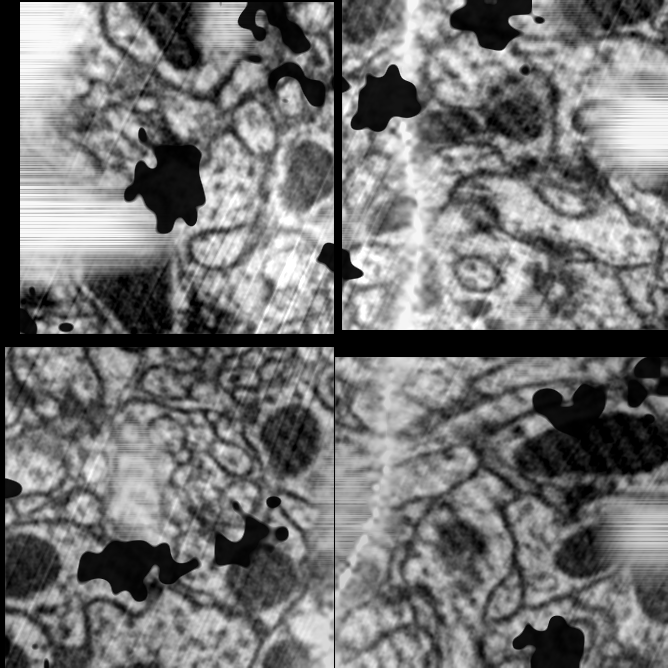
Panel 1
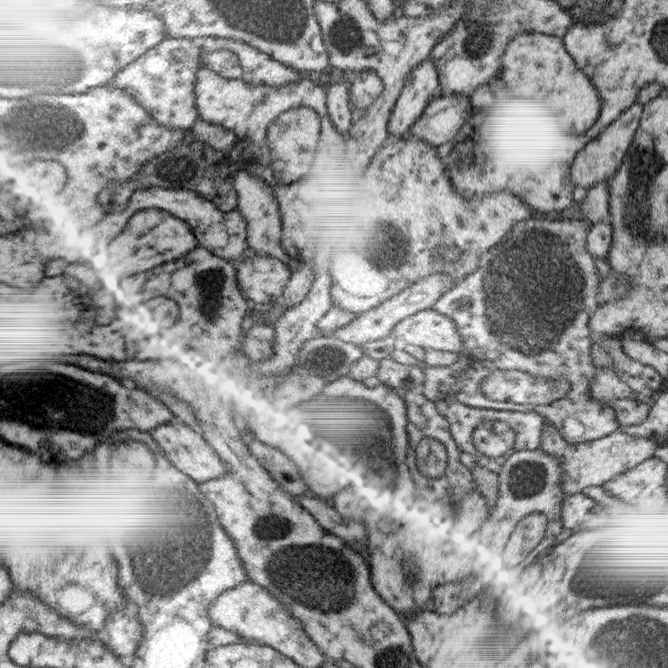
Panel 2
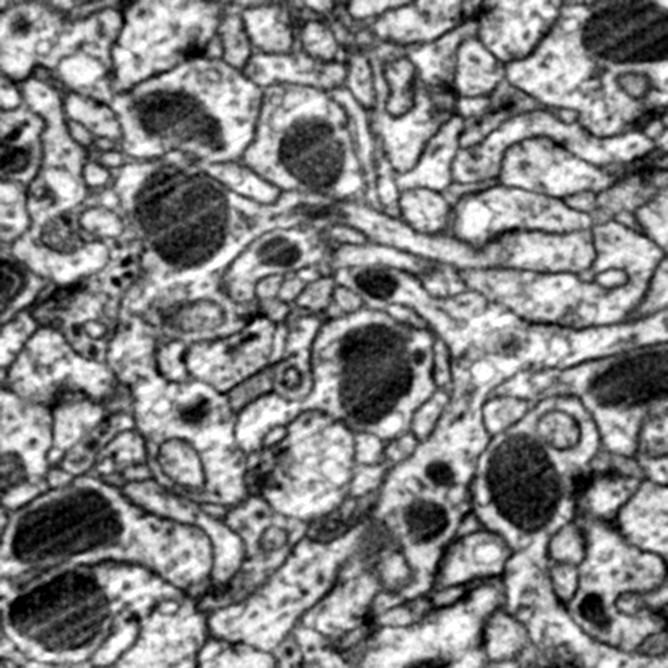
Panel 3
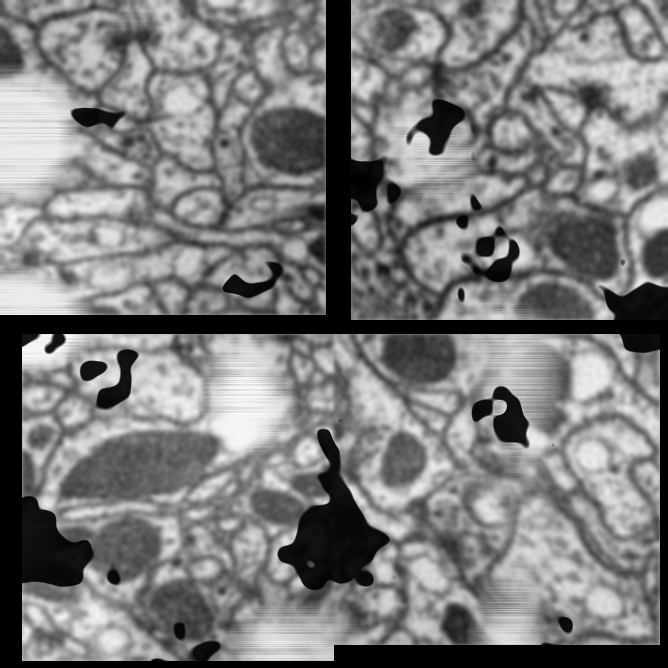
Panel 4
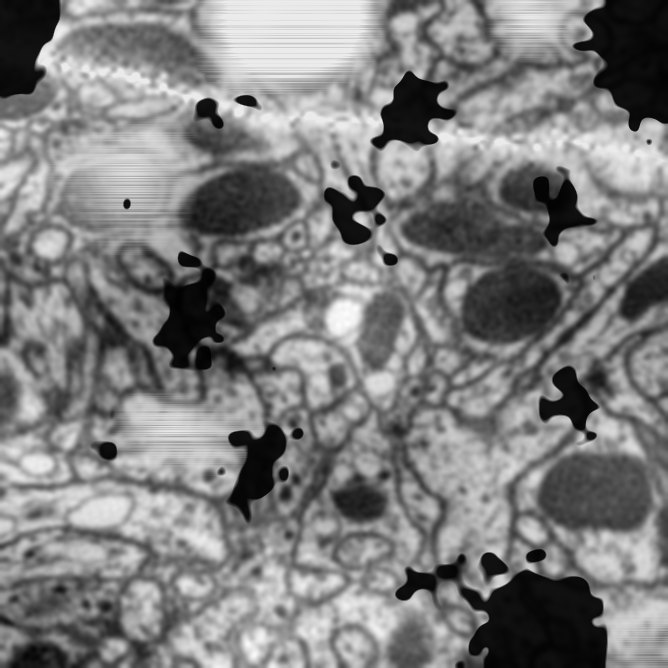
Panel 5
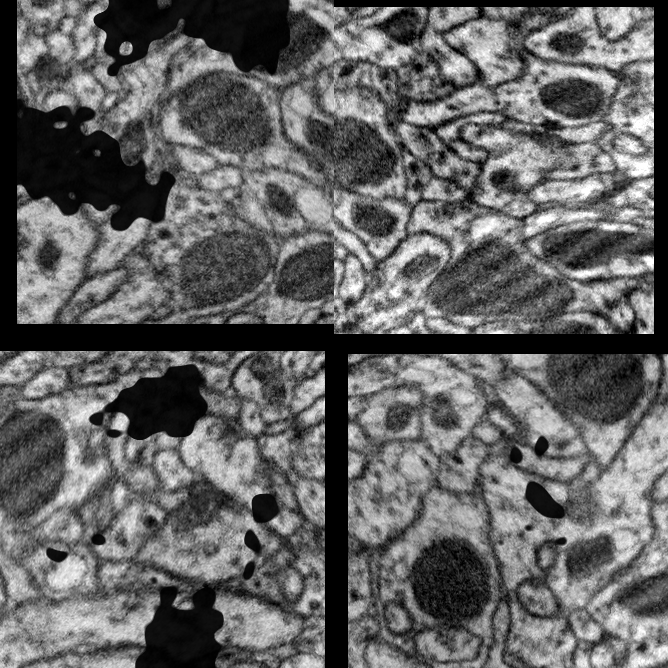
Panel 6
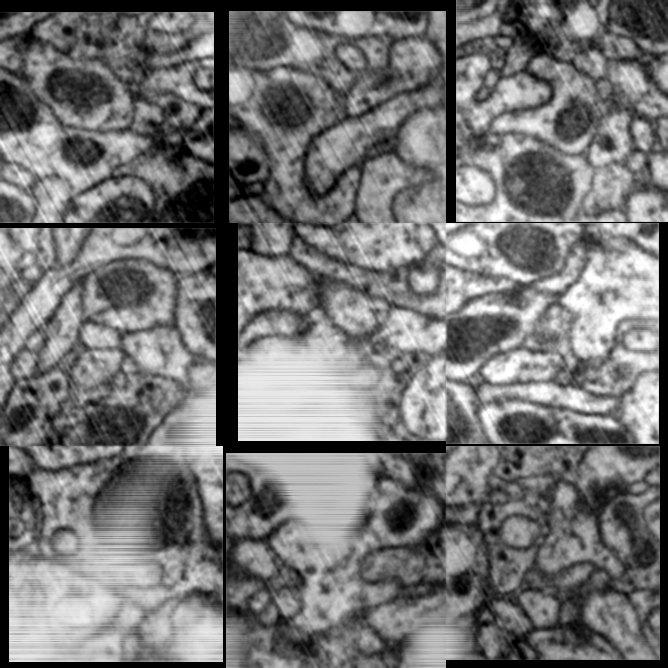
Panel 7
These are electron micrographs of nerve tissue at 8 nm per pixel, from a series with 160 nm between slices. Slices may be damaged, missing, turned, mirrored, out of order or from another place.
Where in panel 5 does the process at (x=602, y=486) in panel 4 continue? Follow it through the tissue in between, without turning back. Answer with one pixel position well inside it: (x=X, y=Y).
(x=327, y=371)

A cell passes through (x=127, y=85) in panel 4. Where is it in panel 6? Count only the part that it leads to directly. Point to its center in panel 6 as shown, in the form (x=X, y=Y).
(x=520, y=158)

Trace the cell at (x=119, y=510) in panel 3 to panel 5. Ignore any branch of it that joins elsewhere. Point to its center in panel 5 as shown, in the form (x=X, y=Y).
(x=101, y=506)

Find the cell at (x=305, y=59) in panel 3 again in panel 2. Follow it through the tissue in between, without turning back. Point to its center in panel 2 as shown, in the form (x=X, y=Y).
(x=441, y=118)

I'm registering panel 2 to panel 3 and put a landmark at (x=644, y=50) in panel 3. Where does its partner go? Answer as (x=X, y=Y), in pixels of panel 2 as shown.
(x=32, y=147)

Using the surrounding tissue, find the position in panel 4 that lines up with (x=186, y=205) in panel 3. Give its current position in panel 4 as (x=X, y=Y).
(x=116, y=540)

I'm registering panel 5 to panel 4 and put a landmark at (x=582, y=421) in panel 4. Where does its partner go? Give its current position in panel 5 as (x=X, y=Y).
(x=336, y=358)

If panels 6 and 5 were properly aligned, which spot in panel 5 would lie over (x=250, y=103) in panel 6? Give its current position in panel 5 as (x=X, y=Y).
(x=138, y=46)

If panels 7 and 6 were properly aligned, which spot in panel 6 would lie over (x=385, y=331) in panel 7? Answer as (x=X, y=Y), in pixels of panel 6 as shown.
(x=230, y=643)

